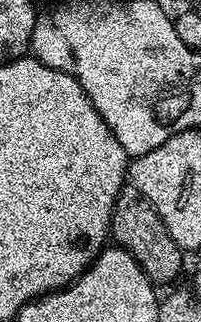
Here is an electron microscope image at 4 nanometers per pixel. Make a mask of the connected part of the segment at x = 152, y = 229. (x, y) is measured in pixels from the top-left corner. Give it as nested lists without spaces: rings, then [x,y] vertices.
[[[123,187],[116,197],[108,235],[117,246],[130,252],[130,256],[138,262],[140,269],[144,269],[151,283],[170,283],[181,273],[184,252],[178,248],[176,241],[172,241],[168,229],[164,229],[164,221],[160,221],[154,206],[135,187]]]

